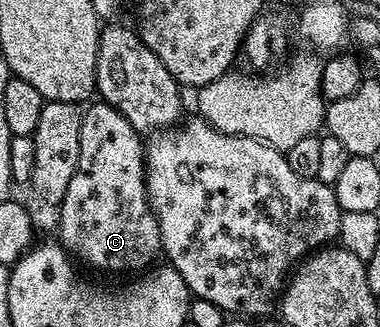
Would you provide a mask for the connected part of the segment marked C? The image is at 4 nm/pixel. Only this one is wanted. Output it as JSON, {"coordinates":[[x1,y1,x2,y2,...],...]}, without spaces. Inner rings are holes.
{"coordinates":[[94,100,89,107,90,109,86,108,81,115,79,167,75,167,75,175,71,175,71,184,67,186,67,195,63,195,59,206,61,212,57,217,57,233,61,236,59,244,82,266,85,264,93,269,110,269,113,273,136,274,138,271,148,270,162,252,161,225,153,214,145,190,143,137,135,127,131,127,131,123,127,123,127,119,123,119,119,111,115,111,115,107,111,107,106,101]]}

